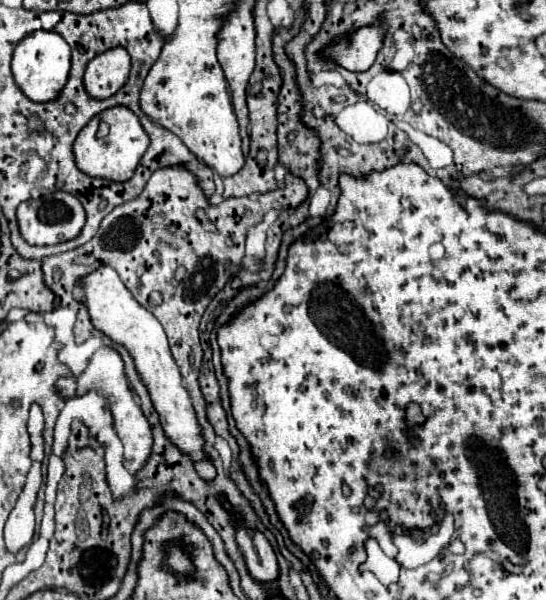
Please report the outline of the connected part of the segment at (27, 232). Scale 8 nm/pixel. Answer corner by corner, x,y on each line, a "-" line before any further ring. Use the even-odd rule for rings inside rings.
67,191
45,193
39,199
25,201
17,207
17,221
23,239
31,245
57,245
63,241
71,241
81,235
85,225
85,209
81,201

